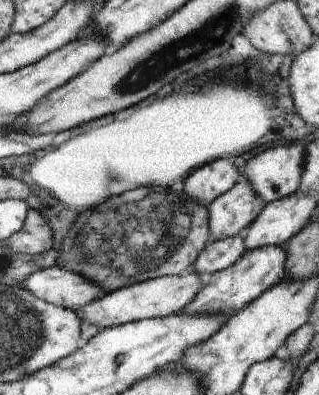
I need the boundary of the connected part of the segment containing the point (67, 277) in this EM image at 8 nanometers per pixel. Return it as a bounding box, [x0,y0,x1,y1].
[22,266,108,312]

